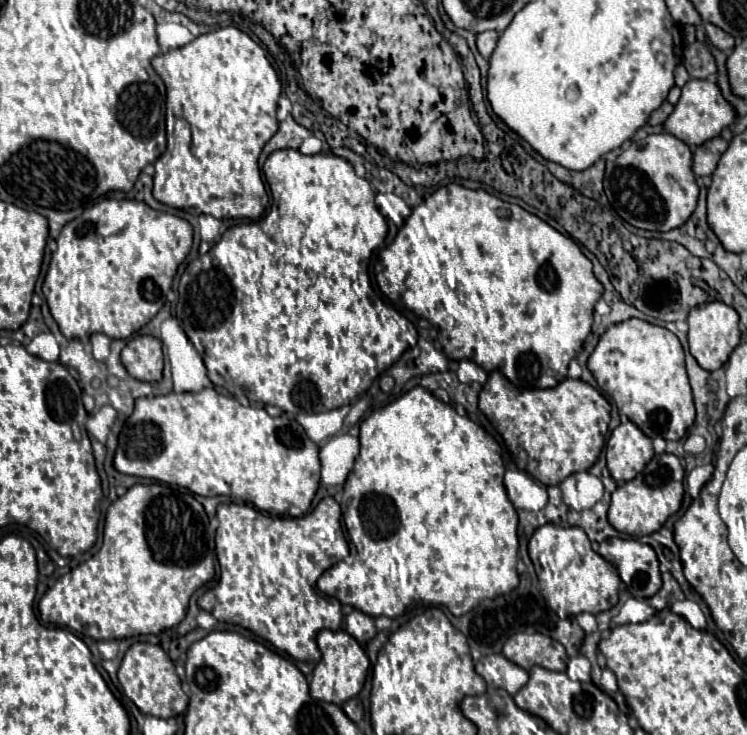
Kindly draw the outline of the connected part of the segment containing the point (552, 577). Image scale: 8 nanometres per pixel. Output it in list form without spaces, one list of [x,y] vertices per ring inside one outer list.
[[[557,524],[537,528],[529,540],[529,556],[539,578],[539,590],[561,620],[583,612],[599,614],[617,604],[621,578],[605,558],[593,552],[591,542],[581,528]]]

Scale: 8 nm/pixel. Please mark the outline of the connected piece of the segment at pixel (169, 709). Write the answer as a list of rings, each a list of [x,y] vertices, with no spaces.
[[[135,642],[123,656],[123,662],[119,666],[119,682],[127,698],[133,700],[143,714],[151,714],[157,718],[175,718],[183,714],[187,708],[189,698],[183,692],[181,680],[175,672],[175,664],[171,662],[171,658],[165,654],[161,646]]]

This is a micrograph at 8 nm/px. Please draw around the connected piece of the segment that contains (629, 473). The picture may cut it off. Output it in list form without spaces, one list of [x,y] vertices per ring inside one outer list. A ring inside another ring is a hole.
[[[623,420],[607,440],[607,468],[617,482],[633,480],[653,454],[651,440],[631,420]]]

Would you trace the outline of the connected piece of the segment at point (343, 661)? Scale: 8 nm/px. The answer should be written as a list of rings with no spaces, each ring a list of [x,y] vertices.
[[[323,630],[317,636],[317,646],[323,656],[313,670],[313,682],[309,684],[311,696],[315,700],[343,706],[349,698],[353,698],[361,692],[367,672],[369,672],[369,658],[363,652],[363,648],[357,644],[357,640],[353,640],[353,636],[349,636],[345,630],[337,630],[337,632]]]

